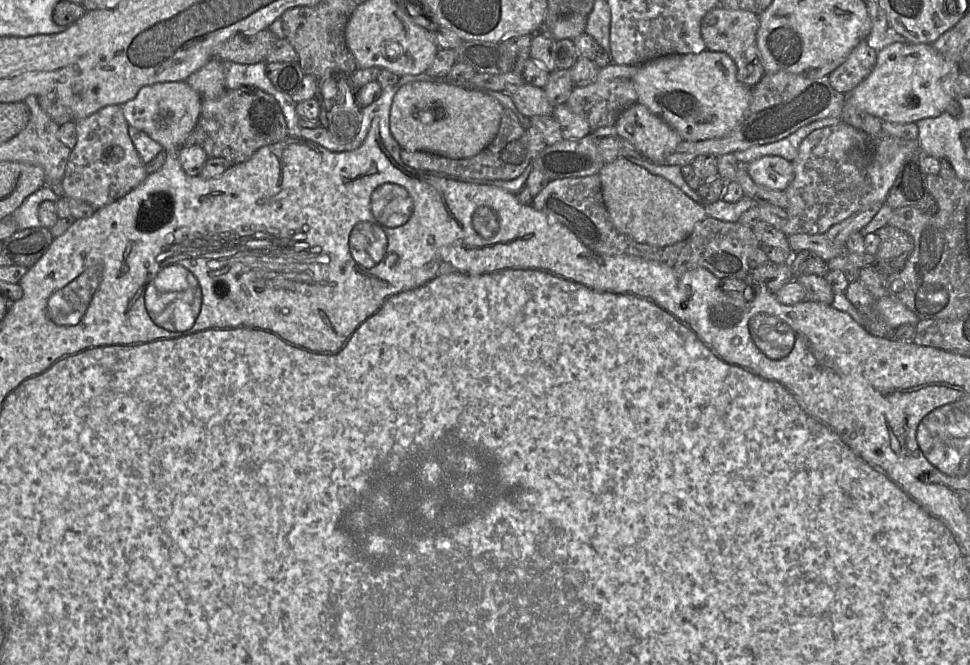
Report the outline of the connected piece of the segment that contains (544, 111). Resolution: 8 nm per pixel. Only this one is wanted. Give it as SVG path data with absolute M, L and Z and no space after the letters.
M524 83L514 93L510 94L515 107L526 116L552 116L554 106L548 101L545 91L541 87L535 87Z

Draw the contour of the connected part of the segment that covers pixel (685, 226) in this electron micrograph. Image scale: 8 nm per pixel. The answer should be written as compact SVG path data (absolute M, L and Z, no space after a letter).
M625 158L604 164L598 175L601 179L603 201L614 227L637 242L653 246L673 245L686 239L695 225L706 216L703 204L697 203L662 176L653 175L645 168Z

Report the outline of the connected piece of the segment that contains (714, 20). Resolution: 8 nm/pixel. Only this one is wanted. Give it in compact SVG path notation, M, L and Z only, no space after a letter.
M720 4L711 9L701 23L701 36L706 48L727 53L737 66L737 79L750 88L753 88L765 74L762 55L757 46L759 23L759 15L751 11L727 9Z

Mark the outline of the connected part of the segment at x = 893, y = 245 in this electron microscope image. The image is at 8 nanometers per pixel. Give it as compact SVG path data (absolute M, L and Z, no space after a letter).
M885 225L876 232L880 238L874 266L886 277L904 267L914 247L913 238L903 230Z

